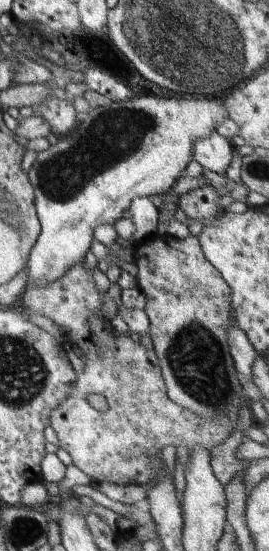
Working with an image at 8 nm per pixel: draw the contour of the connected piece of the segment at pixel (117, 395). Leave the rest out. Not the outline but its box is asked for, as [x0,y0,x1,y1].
[17,261,236,486]

